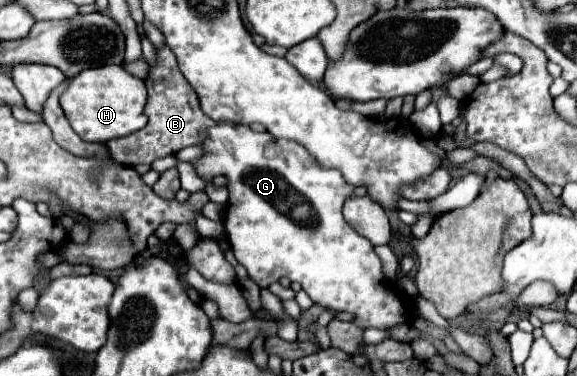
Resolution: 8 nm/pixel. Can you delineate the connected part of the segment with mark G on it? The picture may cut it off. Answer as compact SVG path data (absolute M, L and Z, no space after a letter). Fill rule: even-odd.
M219 121L217 125L213 125L209 131L207 131L207 139L201 143L203 149L205 149L205 155L197 161L193 161L197 173L207 181L215 175L225 175L229 179L227 187L229 187L229 205L227 205L227 215L225 215L225 231L227 231L227 237L229 237L229 243L231 243L231 249L235 253L235 259L247 269L249 277L259 285L259 287L269 287L271 283L279 281L281 277L289 277L291 281L297 281L301 283L303 291L307 291L307 295L321 307L325 309L331 309L331 311L349 311L353 315L357 315L355 323L359 323L363 329L365 327L379 327L379 329L389 329L393 325L399 325L399 323L405 323L405 301L401 301L401 297L397 293L393 293L387 285L385 285L385 277L383 277L383 271L381 271L381 261L379 257L375 255L373 251L373 245L361 237L359 233L355 233L343 219L341 215L341 209L343 209L343 203L347 197L351 197L353 193L353 185L349 185L341 171L339 169L331 169L331 167L321 167L317 163L317 159L313 155L307 153L307 149L303 149L303 145L295 143L295 141L289 141L289 139L275 139L271 137L271 133L255 133L251 131L247 125L239 125L239 123L229 123L229 121Z

